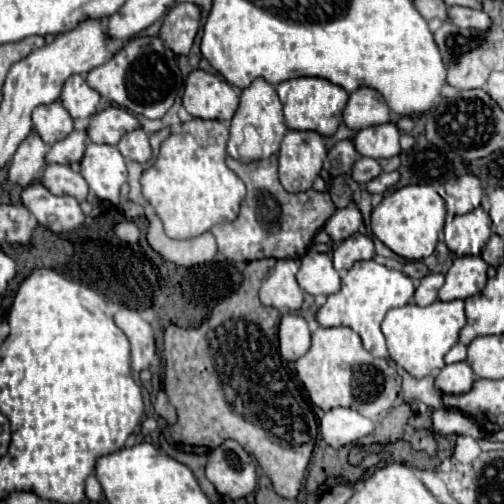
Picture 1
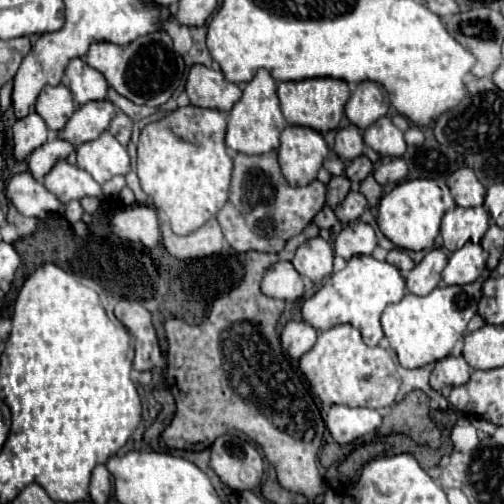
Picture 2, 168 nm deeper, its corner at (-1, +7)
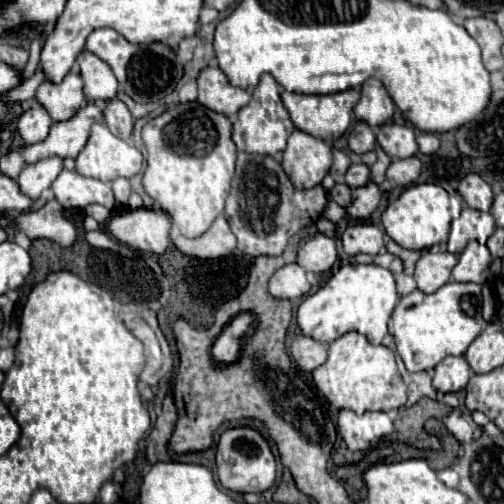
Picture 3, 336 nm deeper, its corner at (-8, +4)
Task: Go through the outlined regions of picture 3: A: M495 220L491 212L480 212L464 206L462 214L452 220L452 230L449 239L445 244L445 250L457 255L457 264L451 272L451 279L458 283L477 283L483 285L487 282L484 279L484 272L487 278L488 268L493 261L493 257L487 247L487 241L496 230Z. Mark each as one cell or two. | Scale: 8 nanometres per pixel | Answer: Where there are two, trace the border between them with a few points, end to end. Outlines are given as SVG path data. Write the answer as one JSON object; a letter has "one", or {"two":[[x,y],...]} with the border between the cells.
{"A":{"two":[[486,245],[472,239],[458,256]]}}

